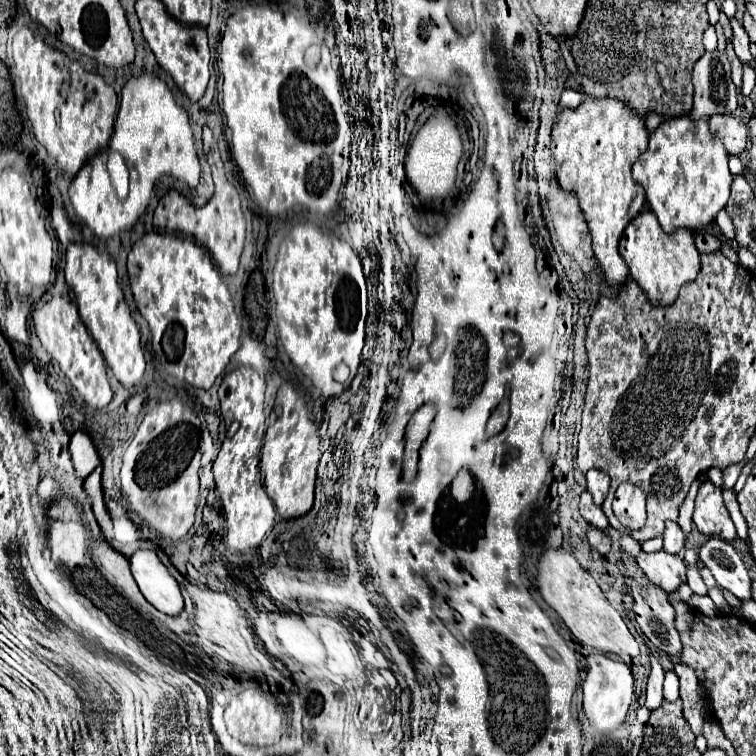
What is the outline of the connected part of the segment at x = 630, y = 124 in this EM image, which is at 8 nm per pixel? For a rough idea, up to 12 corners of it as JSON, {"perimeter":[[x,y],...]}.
{"perimeter":[[586,97],[552,129],[556,177],[580,197],[610,285],[644,205],[642,115]]}

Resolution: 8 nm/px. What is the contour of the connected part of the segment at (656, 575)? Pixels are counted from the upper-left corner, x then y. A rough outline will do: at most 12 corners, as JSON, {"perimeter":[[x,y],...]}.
{"perimeter":[[640,551],[636,563],[668,593],[686,581],[686,565],[666,551]]}

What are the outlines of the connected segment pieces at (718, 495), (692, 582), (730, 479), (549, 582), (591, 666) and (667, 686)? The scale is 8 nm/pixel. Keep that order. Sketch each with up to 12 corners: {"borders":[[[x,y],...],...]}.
{"borders":[[[712,481],[698,489],[694,523],[708,537],[732,541],[736,527]],[[688,567],[688,585],[706,595],[706,585],[696,567]],[[744,461],[724,469],[724,489],[734,487]],[[568,551],[538,561],[538,589],[574,637],[638,657],[638,641]],[[588,655],[584,713],[598,733],[618,729],[634,695],[630,665]],[[674,669],[666,671],[664,699],[678,699],[678,675]]]}

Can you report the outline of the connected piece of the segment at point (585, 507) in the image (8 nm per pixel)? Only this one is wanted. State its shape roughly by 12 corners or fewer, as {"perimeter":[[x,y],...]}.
{"perimeter":[[588,491],[580,497],[580,515],[594,527],[606,529],[604,511]]}

